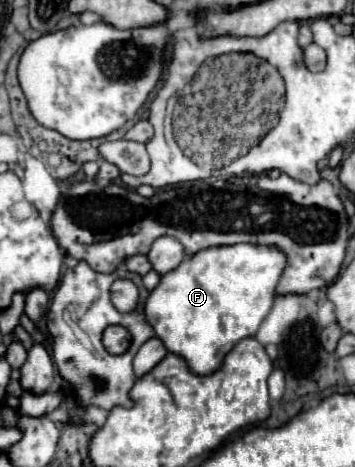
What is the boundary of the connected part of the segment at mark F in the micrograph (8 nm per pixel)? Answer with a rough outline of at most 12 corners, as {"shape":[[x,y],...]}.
{"shape":[[275,245],[203,249],[145,303],[167,351],[215,373],[277,299]]}

